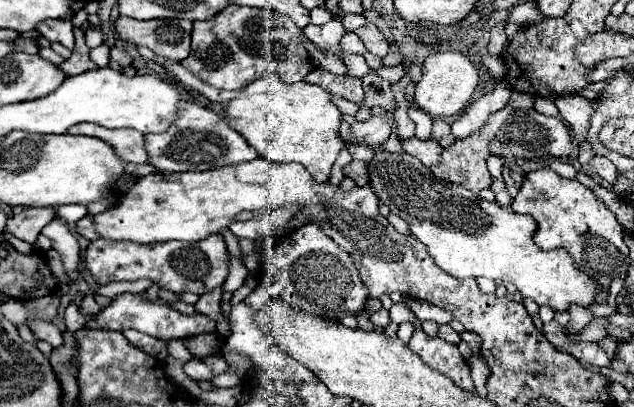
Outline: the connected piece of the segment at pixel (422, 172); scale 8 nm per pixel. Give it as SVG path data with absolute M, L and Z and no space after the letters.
M376 153L374 159L368 163L368 173L370 185L380 195L382 203L388 205L392 213L400 215L408 223L410 233L428 247L428 253L434 257L436 265L452 277L488 277L498 283L512 283L516 285L522 297L528 297L538 305L548 305L554 311L568 311L570 305L590 307L592 303L596 303L596 297L604 295L604 289L574 265L574 259L568 255L566 249L560 247L554 251L542 251L534 245L532 235L536 231L536 223L534 219L530 219L530 215L518 215L514 211L500 207L498 203L480 199L476 193L464 189L462 185L434 179L430 171L408 153Z

